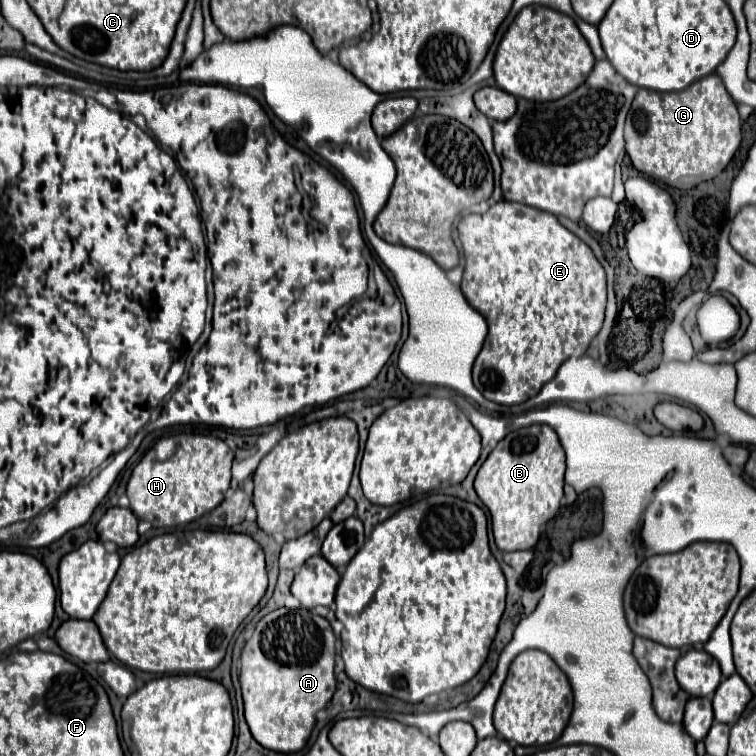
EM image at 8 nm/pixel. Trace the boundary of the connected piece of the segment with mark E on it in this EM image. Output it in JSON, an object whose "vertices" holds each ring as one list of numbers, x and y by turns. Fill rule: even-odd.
{"vertices":[[501,200,483,214,467,214,457,230,465,254,461,290,489,324,483,350,473,364,473,384,491,402,521,404,533,398,567,358,583,356,589,342,599,334,607,304,605,270,591,248,561,226,553,214,517,202]]}

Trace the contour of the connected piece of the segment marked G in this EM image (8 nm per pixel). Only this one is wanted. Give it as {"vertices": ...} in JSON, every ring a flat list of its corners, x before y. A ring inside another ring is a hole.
{"vertices":[[709,74,685,90,669,94,641,88,627,116,625,142,627,154,641,174,661,184,689,190,719,176,731,162,741,144,741,118,717,74]]}

